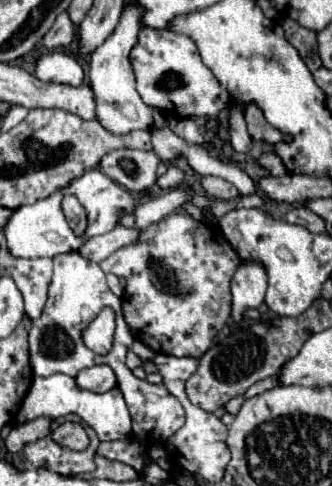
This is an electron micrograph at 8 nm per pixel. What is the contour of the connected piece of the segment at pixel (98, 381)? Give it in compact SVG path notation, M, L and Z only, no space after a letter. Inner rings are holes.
M94 365L94 367L82 369L76 375L76 383L82 389L104 393L104 391L116 387L116 375L114 375L114 371L108 365Z

